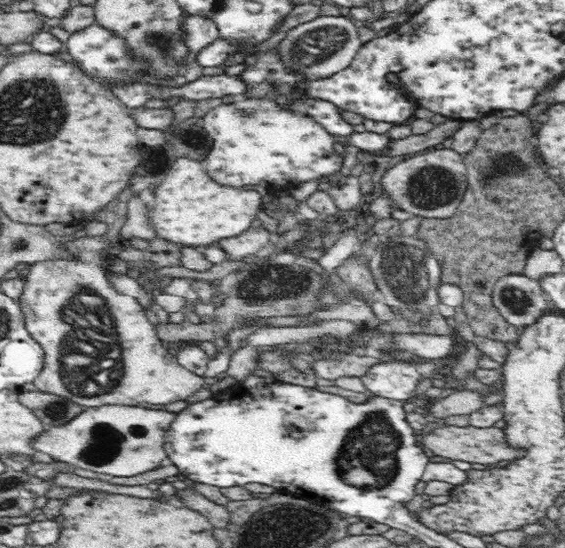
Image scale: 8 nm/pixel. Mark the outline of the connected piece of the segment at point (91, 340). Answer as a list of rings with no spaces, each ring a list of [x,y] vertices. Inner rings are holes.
[[[101,236],[80,238],[66,244],[68,252],[76,256],[74,262],[69,259],[54,259],[29,266],[22,294],[16,300],[21,306],[26,330],[44,351],[41,373],[33,382],[36,390],[74,400],[76,404],[88,408],[104,404],[138,406],[140,402],[170,404],[186,400],[188,396],[204,388],[204,377],[190,372],[178,362],[177,355],[168,352],[168,345],[159,339],[157,330],[150,324],[143,306],[133,296],[117,291],[113,283],[106,278],[104,269],[100,266],[102,258],[106,258],[106,254],[102,252],[104,246],[106,244]],[[74,342],[82,342],[86,350],[78,350]],[[90,346],[94,348],[94,352],[88,352]]]

